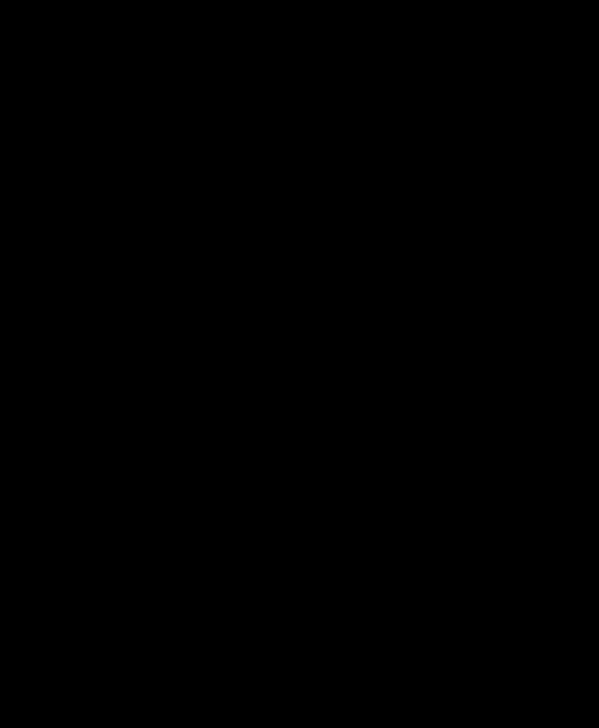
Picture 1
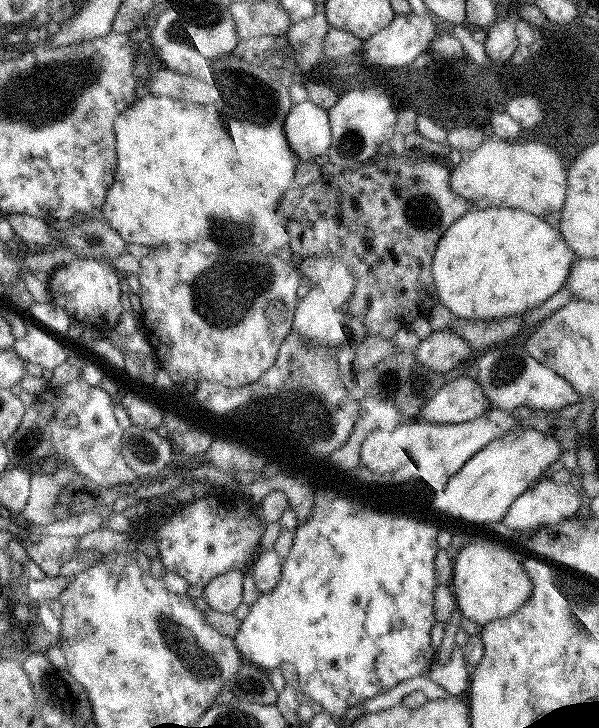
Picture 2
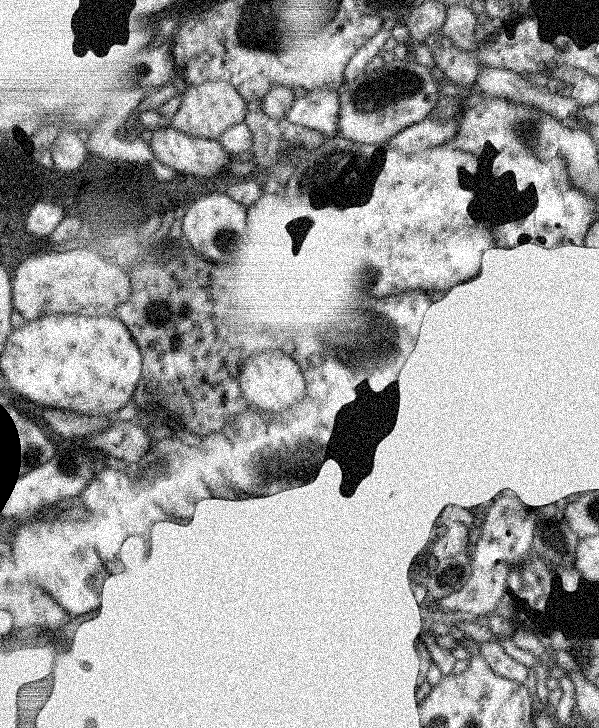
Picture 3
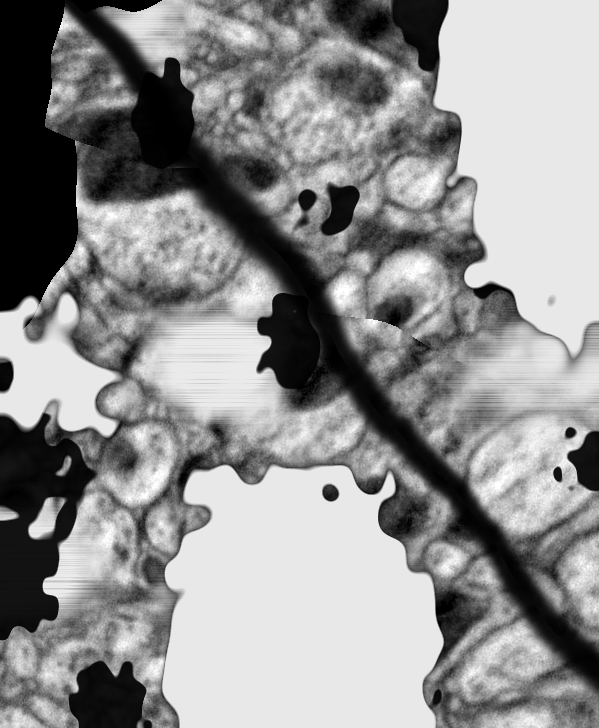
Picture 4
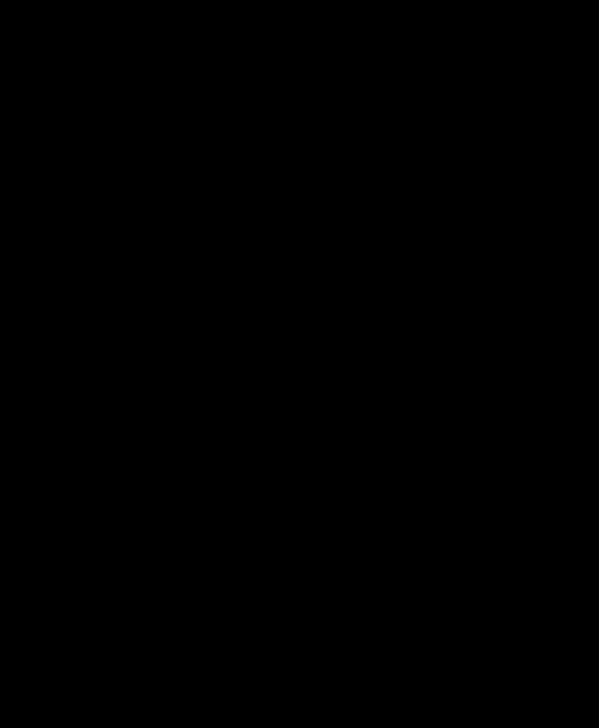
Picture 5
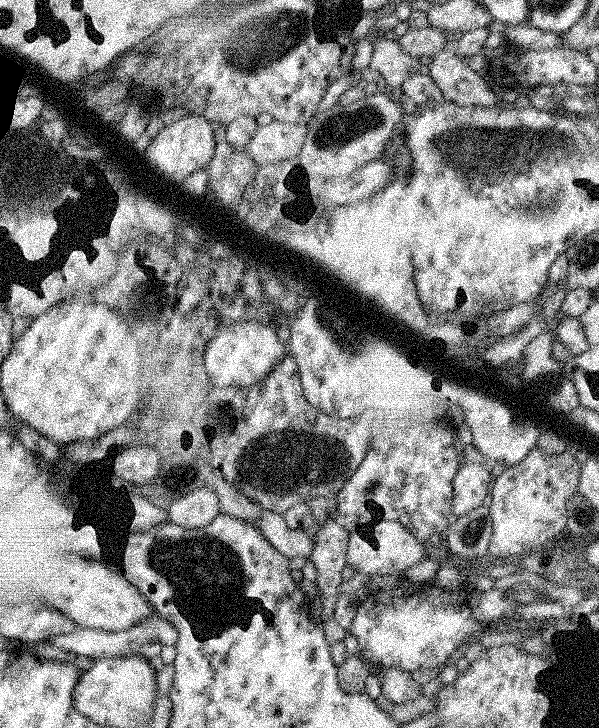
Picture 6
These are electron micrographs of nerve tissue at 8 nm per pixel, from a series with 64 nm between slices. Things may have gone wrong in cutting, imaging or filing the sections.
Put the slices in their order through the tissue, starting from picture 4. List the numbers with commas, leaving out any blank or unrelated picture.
4, 6, 2, 3

